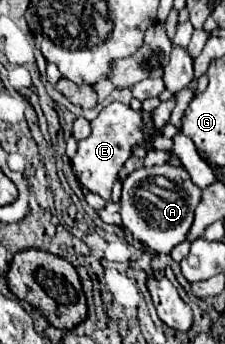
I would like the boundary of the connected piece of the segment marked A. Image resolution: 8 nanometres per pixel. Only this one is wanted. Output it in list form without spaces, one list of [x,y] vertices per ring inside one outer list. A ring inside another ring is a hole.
[[[159,165],[159,167],[141,167],[127,175],[123,181],[121,195],[121,219],[123,227],[131,231],[135,239],[153,249],[153,253],[169,255],[171,249],[187,239],[187,233],[193,225],[195,207],[201,201],[201,189],[191,181],[189,173],[183,167]],[[157,177],[165,177],[169,187],[159,187]]]

